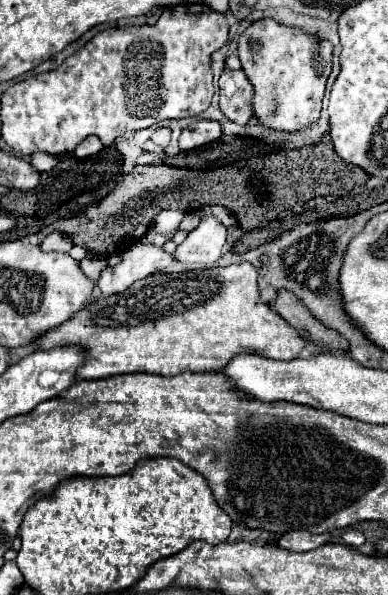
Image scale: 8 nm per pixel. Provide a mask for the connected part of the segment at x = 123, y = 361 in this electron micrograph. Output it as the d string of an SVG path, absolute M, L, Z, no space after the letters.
M246 261L202 271L154 273L128 287L124 293L102 297L86 305L72 319L42 335L38 343L40 349L64 343L84 345L88 361L78 369L78 379L102 379L122 373L154 373L162 377L174 377L184 371L206 373L224 367L234 355L244 351L270 359L296 359L308 345L306 339L298 339L298 331L294 331L290 323L272 311L268 303L260 301L256 267Z

